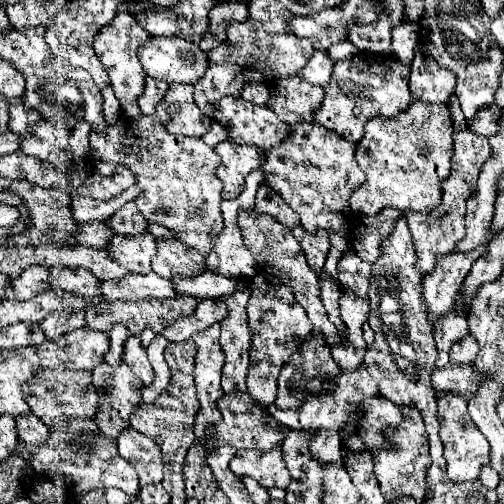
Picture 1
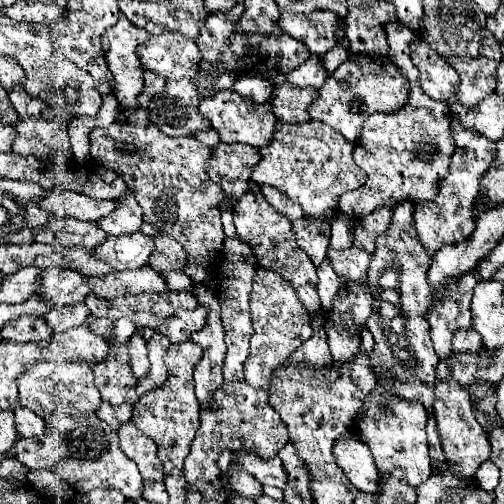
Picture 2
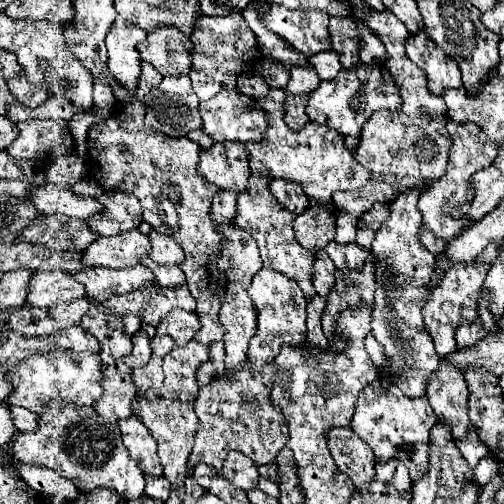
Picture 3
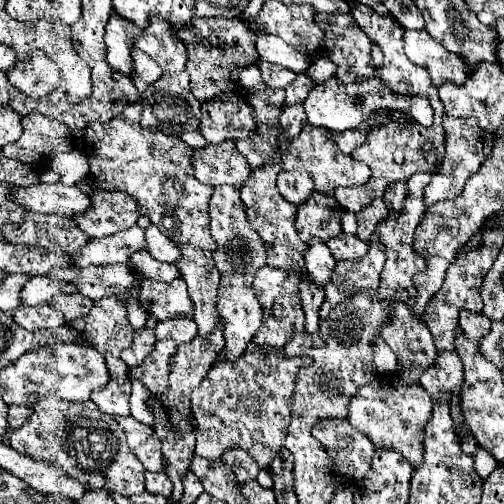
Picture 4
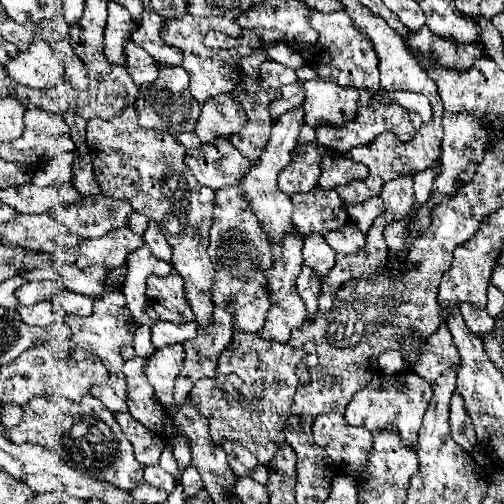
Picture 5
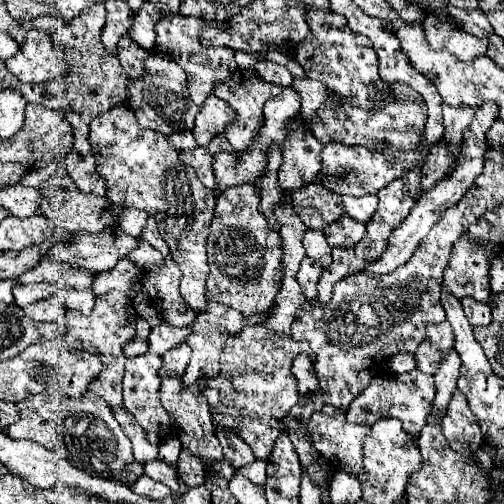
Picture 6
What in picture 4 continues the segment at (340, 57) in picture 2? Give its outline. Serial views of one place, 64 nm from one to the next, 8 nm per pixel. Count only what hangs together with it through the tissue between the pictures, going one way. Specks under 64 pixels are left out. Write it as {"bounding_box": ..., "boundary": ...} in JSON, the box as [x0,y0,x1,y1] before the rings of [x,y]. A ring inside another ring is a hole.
{"bounding_box":[306,58,336,82],"boundary":[[[318,58],[308,66],[306,74],[316,82],[324,82],[336,74],[336,66],[328,58]]]}

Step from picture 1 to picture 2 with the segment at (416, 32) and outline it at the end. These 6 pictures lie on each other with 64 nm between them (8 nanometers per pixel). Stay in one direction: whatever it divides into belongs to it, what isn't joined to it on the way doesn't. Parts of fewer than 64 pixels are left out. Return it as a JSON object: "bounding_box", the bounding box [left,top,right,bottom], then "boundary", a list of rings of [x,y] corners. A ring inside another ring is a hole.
{"bounding_box":[338,22,454,218],"boundary":[[[400,22],[384,24],[384,32],[390,46],[388,58],[408,78],[410,92],[408,102],[404,104],[404,108],[400,108],[400,112],[376,112],[364,122],[364,130],[354,146],[354,160],[362,170],[366,170],[368,182],[358,190],[346,192],[338,198],[340,210],[356,218],[364,216],[366,212],[374,212],[380,206],[392,208],[396,206],[396,202],[406,198],[410,198],[414,204],[424,204],[432,200],[432,196],[436,196],[438,182],[448,174],[448,164],[454,148],[450,136],[448,104],[424,96],[420,88],[420,72],[410,60],[408,48],[412,40],[416,40],[416,34]]]}

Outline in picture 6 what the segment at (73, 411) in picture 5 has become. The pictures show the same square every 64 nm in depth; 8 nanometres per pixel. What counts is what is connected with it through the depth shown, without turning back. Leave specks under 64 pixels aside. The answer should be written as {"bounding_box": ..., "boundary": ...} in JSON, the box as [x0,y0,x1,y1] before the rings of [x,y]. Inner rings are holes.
{"bounding_box":[8,390,134,478],"boundary":[[[90,390],[78,400],[68,396],[28,396],[16,406],[20,420],[8,426],[8,436],[16,440],[34,440],[50,452],[70,460],[72,466],[84,468],[90,476],[108,478],[134,460],[132,444],[112,416],[112,408]]]}

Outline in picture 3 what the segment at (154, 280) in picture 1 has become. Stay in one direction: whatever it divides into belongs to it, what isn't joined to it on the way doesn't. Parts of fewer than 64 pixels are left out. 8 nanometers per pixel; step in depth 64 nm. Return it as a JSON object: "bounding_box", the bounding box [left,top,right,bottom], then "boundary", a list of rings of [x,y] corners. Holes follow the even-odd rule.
{"bounding_box":[72,264,154,302],"boundary":[[[136,264],[132,268],[118,268],[118,270],[84,268],[80,272],[74,272],[72,276],[86,288],[86,296],[94,298],[96,302],[104,302],[114,294],[136,290],[144,282],[154,282],[154,274],[142,264]]]}

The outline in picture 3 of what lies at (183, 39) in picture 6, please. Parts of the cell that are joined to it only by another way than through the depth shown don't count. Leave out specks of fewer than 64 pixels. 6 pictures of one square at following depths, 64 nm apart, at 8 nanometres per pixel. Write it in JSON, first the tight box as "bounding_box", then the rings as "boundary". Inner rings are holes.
{"bounding_box":[190,12,260,100],"boundary":[[[234,12],[224,18],[208,18],[200,16],[194,24],[192,36],[190,36],[194,48],[192,48],[192,68],[190,68],[190,80],[196,96],[200,100],[208,100],[216,96],[220,90],[236,88],[236,80],[240,74],[250,70],[252,62],[260,56],[256,36],[244,22],[242,14]]]}

